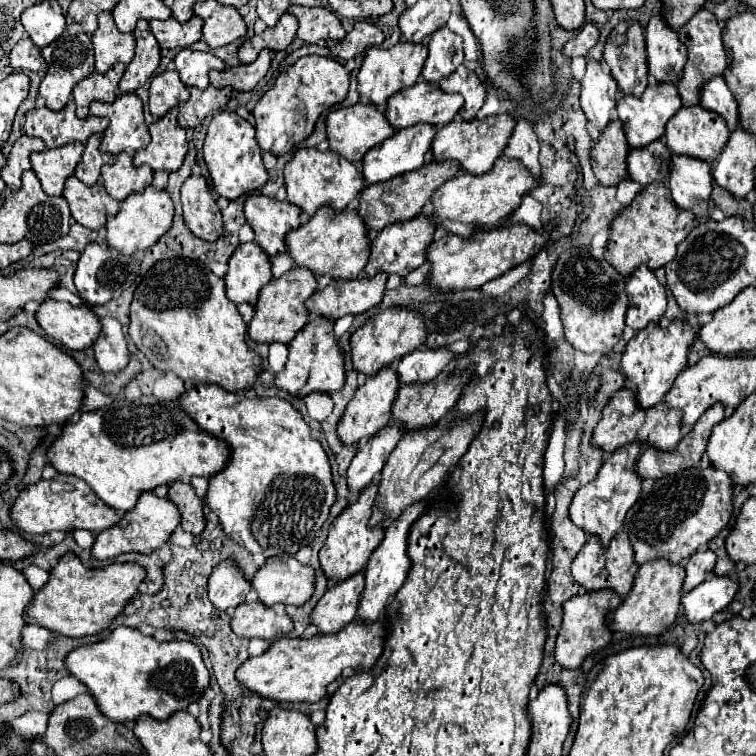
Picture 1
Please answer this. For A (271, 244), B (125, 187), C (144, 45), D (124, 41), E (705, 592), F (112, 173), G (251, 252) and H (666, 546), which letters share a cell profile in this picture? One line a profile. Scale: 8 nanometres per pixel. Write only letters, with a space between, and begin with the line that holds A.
A
B F
C
D
E
G
H

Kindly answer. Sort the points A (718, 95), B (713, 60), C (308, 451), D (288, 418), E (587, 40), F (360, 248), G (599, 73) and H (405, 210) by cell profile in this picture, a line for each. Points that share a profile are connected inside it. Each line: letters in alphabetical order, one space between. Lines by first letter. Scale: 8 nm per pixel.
A
B
C D
E
F
G
H

